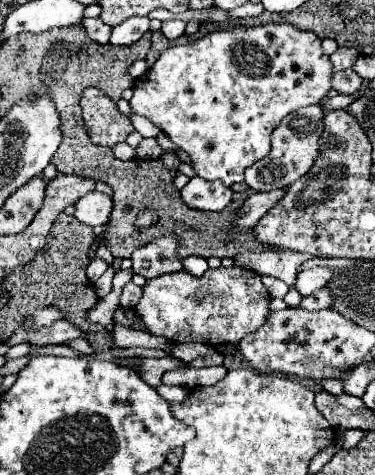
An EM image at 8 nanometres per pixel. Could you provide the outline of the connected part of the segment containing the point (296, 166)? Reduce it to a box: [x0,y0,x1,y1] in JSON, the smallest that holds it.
[246,106,324,192]

